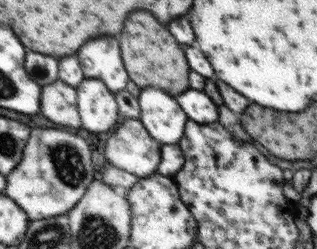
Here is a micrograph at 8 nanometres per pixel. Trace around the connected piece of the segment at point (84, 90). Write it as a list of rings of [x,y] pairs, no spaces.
[[[87,78],[78,85],[76,88],[78,95],[78,112],[83,123],[83,127],[87,131],[93,131],[93,133],[105,133],[109,129],[113,129],[119,121],[121,125],[122,117],[118,112],[118,103],[115,99],[115,94],[103,85],[103,81],[97,81],[95,78]]]

